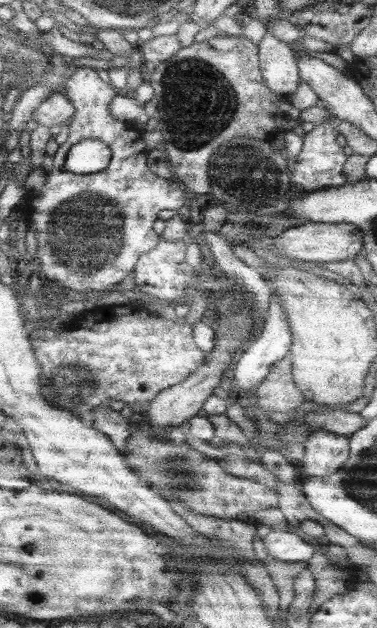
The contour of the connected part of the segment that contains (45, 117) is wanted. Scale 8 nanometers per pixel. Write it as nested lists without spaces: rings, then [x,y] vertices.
[[[52,92],[32,114],[32,125],[38,124],[45,127],[61,126],[68,124],[74,116],[74,106],[64,94]]]

